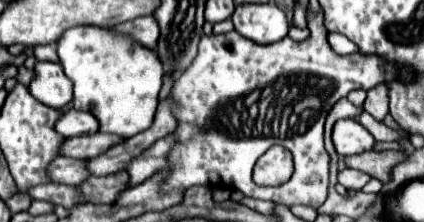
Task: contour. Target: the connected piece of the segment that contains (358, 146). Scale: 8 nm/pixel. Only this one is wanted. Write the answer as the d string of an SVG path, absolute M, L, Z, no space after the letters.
M344 118L334 124L332 140L336 146L336 152L340 156L350 156L350 154L362 154L366 150L372 150L376 140L372 134L356 120Z

